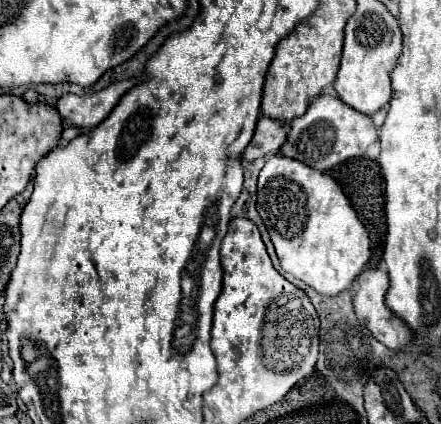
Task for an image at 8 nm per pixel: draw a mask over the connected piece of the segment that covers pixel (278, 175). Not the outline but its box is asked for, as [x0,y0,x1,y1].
[257,156,371,296]

